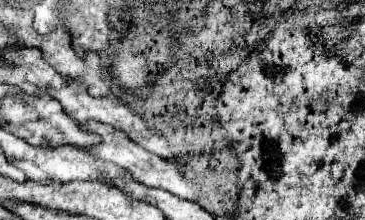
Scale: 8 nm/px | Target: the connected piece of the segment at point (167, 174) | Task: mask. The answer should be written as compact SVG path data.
M88 121L88 123L82 125L82 129L90 131L90 133L98 133L98 135L102 137L102 143L92 145L92 147L88 149L90 155L94 155L94 157L98 157L98 159L102 159L102 161L108 161L108 163L114 163L114 165L126 169L126 171L134 177L134 181L138 181L138 183L142 183L142 185L146 185L146 187L158 187L158 189L170 191L170 193L174 193L174 195L178 195L178 197L182 197L182 199L198 201L198 195L196 195L192 183L188 183L188 181L182 177L180 169L178 169L174 163L168 163L166 159L162 159L162 157L158 157L158 155L154 155L154 153L142 149L140 145L136 145L134 141L130 141L122 131L110 129L108 125L102 125L102 123L96 123L96 121Z

